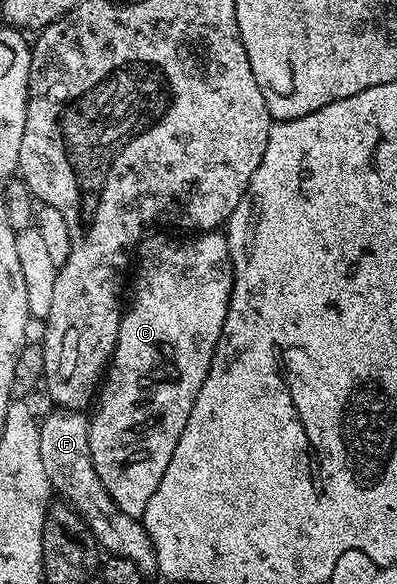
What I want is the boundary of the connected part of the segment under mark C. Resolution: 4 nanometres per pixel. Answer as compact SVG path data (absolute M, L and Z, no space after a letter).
M159 231L154 235L144 236L137 246L137 264L133 269L135 294L132 297L130 294L129 308L120 316L115 350L111 352L109 368L106 370L105 380L102 382L101 392L94 406L95 414L90 414L89 417L89 451L93 455L93 467L101 483L105 483L105 491L109 491L113 503L117 503L117 507L125 515L137 518L142 518L145 507L149 507L149 499L153 499L153 491L157 491L157 483L161 483L161 475L165 475L165 467L169 467L169 459L173 459L173 451L177 451L181 431L185 431L185 423L189 423L193 403L197 403L197 391L201 391L201 383L205 383L205 375L209 371L215 348L221 339L221 331L225 327L225 315L229 311L231 288L235 282L235 267L231 264L226 232L203 231L198 235L184 236L187 237L184 241L178 241L175 237L166 237L163 233L166 232Z

